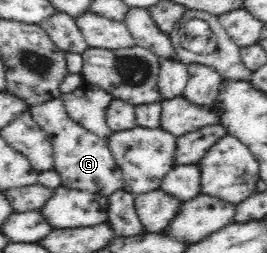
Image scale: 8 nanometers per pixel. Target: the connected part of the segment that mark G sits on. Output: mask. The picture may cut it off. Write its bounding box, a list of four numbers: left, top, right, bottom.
[29,97,124,198]

